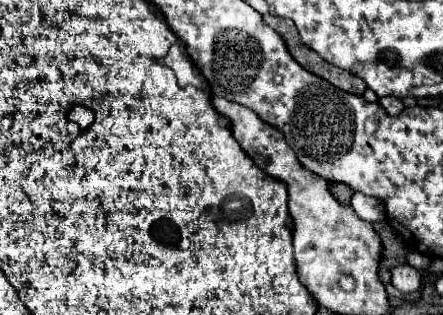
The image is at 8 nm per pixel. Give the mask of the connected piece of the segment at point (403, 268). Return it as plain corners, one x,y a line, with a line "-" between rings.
398,265
392,269
392,285
402,293
412,293
420,289
422,273
410,265

